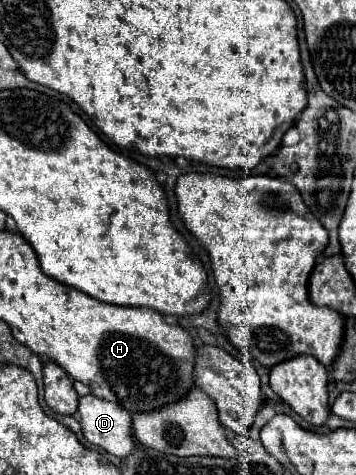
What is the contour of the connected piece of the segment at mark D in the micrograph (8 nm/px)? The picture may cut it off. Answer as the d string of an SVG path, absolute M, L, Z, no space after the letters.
M83 395L79 397L77 413L83 435L89 443L117 457L127 457L135 449L131 413L117 403L109 403L95 395Z

